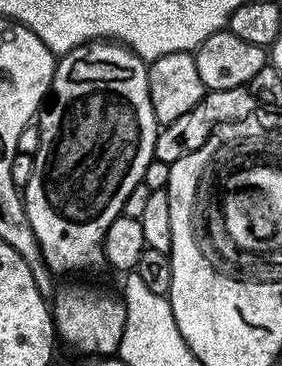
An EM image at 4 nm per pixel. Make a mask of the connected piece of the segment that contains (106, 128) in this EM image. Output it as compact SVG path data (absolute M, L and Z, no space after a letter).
M115 40L83 42L82 45L69 50L56 63L51 91L46 99L46 105L38 114L40 128L38 152L32 160L30 180L22 187L24 211L30 220L30 228L34 228L34 236L40 245L40 255L43 256L45 264L48 265L48 269L52 271L53 275L60 276L60 274L66 273L67 270L92 270L95 266L103 267L105 265L104 237L106 236L106 228L110 228L110 224L114 224L114 220L118 215L124 212L126 196L130 196L130 192L134 192L136 185L144 180L146 168L154 160L158 123L150 100L148 68L149 63L143 62L133 50Z

